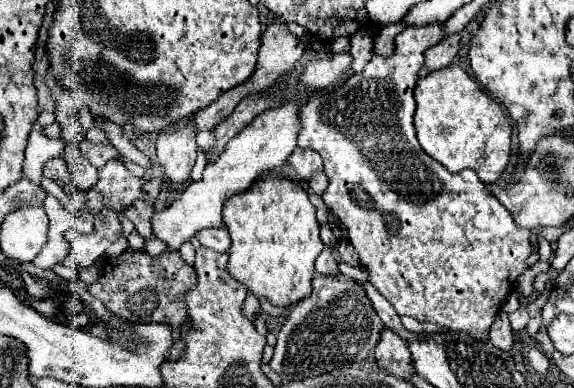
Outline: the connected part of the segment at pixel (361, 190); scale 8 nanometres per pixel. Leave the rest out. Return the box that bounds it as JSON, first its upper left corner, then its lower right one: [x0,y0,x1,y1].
[298,22,532,340]

